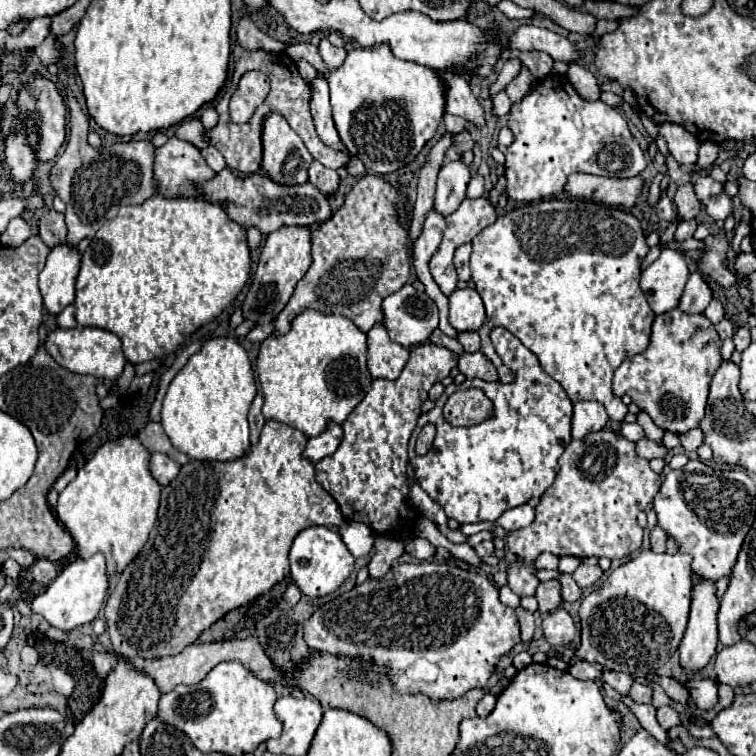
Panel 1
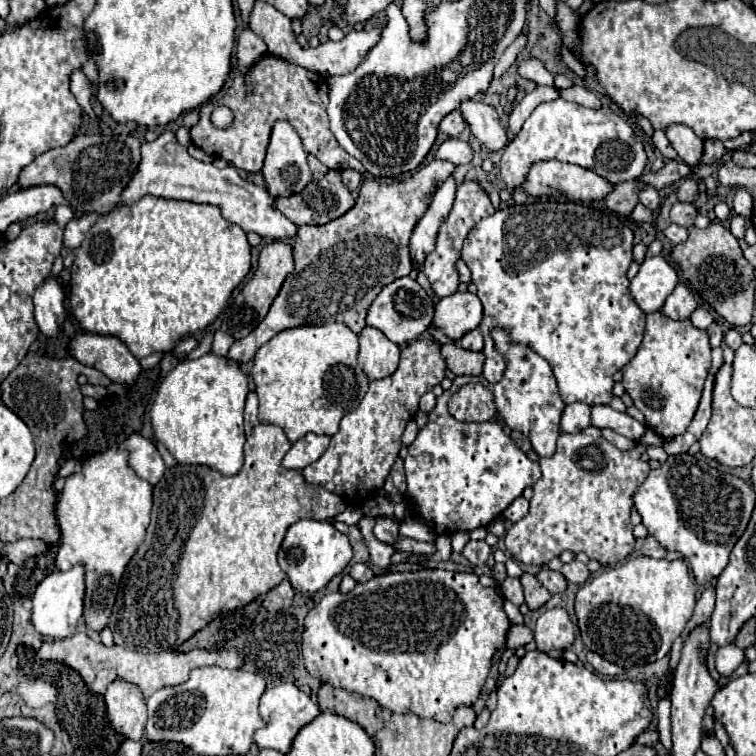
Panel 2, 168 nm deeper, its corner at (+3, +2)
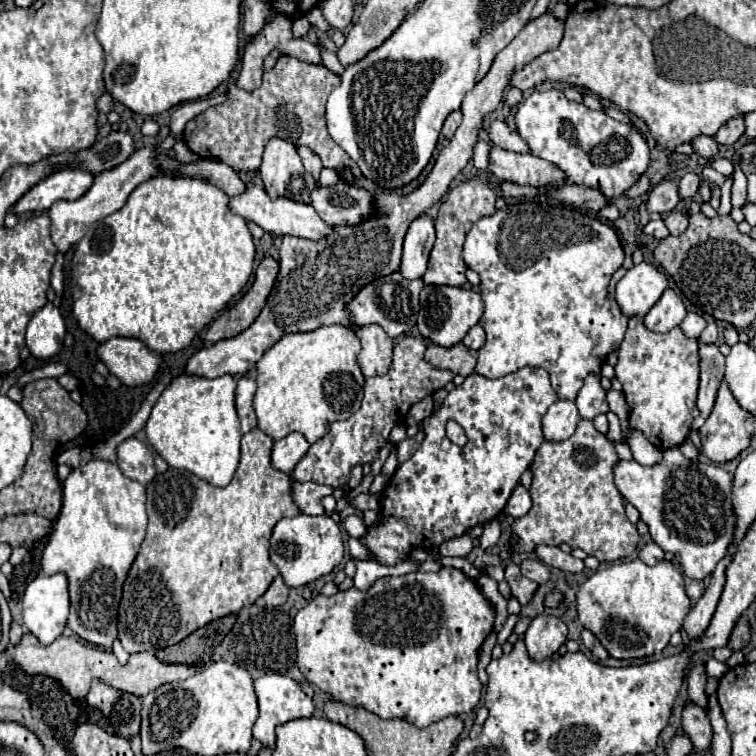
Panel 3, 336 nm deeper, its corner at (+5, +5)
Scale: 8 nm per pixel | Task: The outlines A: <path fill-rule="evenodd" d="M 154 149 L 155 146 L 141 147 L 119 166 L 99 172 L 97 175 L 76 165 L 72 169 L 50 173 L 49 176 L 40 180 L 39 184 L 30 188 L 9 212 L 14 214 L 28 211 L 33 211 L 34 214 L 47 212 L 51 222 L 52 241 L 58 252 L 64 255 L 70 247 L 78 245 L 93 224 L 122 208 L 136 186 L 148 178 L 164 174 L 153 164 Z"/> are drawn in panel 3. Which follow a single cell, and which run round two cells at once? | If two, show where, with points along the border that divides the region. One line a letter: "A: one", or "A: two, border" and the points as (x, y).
A: two, border (95, 175), (91, 186), (80, 197), (73, 200), (58, 199), (48, 211)

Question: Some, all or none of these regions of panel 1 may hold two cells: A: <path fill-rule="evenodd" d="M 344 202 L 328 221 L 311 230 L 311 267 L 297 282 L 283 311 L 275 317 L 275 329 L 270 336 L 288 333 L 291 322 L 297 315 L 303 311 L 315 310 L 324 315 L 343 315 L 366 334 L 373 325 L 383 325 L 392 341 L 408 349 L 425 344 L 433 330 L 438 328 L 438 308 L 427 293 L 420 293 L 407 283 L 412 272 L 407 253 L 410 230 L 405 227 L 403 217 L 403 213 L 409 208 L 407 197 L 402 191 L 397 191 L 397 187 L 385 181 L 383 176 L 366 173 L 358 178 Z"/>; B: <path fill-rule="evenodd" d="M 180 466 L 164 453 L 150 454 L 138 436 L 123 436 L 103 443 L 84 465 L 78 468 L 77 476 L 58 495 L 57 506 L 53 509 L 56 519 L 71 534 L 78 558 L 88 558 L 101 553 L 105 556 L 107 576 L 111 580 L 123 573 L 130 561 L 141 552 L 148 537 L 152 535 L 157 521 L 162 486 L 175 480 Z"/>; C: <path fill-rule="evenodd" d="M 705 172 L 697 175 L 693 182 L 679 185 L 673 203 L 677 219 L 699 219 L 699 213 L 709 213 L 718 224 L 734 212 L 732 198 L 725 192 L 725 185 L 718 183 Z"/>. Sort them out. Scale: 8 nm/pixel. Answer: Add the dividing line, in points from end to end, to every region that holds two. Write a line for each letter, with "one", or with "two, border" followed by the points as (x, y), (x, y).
A: two, border (406, 284), (391, 292), (381, 302), (382, 318), (380, 324)
B: two, border (150, 454), (148, 456), (148, 471), (162, 485)
C: two, border (693, 182), (694, 194), (701, 203), (704, 212)

